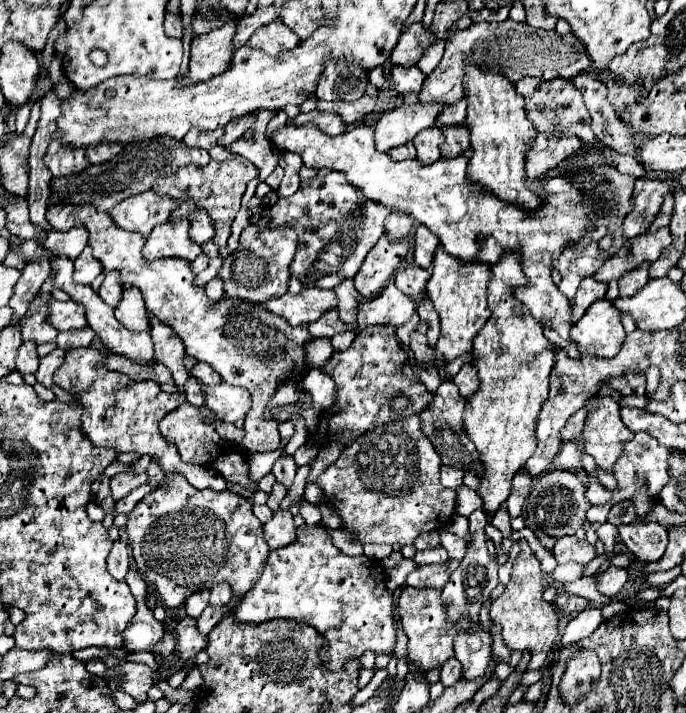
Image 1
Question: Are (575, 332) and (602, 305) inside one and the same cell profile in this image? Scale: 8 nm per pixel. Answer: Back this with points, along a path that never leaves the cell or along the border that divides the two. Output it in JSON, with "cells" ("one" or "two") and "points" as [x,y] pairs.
{"cells":"one","points":[[581,337]]}

